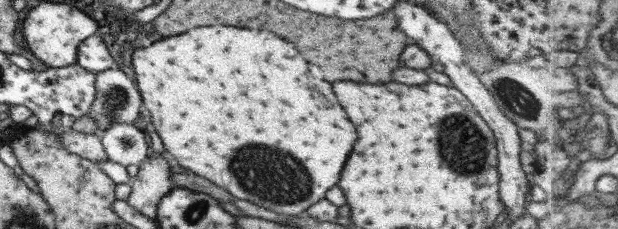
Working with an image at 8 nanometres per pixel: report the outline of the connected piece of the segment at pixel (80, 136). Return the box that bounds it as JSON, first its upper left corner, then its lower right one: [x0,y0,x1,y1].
[57,128,108,163]

